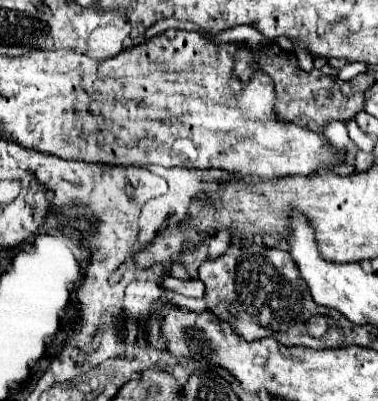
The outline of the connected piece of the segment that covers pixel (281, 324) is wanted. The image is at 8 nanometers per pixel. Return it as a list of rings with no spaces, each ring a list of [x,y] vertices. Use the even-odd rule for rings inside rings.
[[[231,244],[231,248],[219,256],[219,258],[207,258],[199,266],[199,280],[205,284],[205,300],[211,312],[215,312],[221,320],[229,322],[235,334],[239,334],[245,340],[259,340],[259,338],[275,338],[277,342],[285,346],[307,346],[307,348],[339,348],[347,346],[347,338],[353,344],[359,342],[359,326],[351,324],[345,316],[335,314],[333,310],[321,308],[313,302],[307,284],[303,278],[299,278],[299,270],[295,270],[295,262],[291,262],[291,256],[287,250],[273,246],[237,246]],[[229,306],[237,310],[237,316],[229,312]],[[309,314],[327,314],[331,316],[331,328],[323,338],[311,338],[305,330]]]

